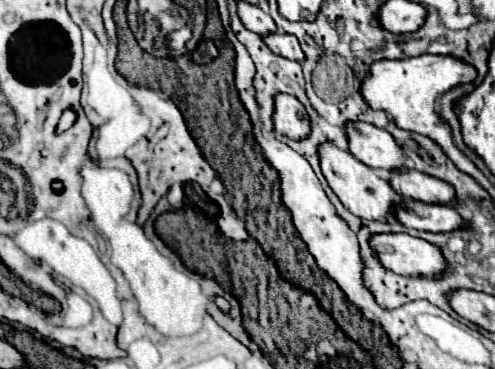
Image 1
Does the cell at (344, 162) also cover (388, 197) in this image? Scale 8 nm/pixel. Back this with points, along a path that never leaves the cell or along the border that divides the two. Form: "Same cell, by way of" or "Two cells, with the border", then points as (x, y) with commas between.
Same cell, by way of (365, 179)

